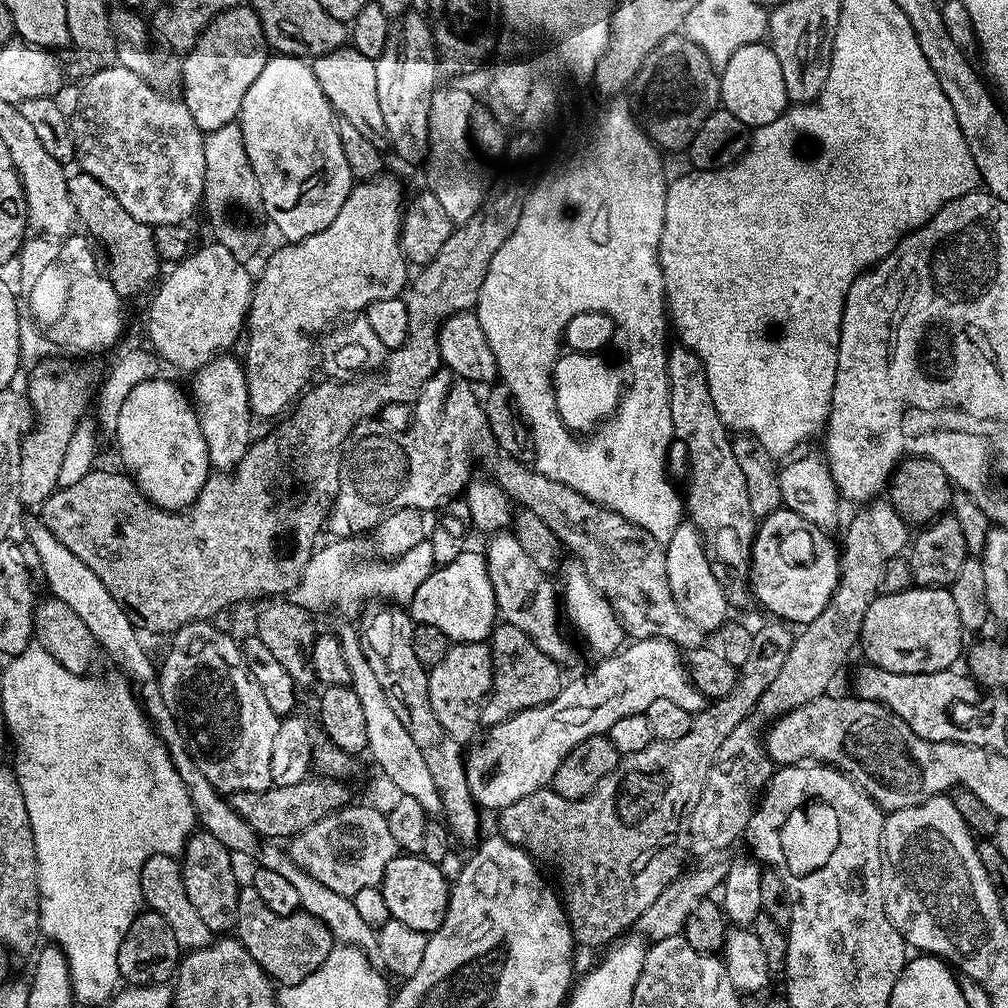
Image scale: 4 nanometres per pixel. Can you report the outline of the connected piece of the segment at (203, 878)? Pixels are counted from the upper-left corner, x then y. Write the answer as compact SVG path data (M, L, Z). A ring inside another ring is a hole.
M197 830L193 832L188 845L182 853L182 882L186 886L186 898L190 898L190 906L198 910L198 918L206 922L206 926L214 934L228 934L235 929L238 918L238 894L241 886L234 878L231 866L232 852L214 835Z

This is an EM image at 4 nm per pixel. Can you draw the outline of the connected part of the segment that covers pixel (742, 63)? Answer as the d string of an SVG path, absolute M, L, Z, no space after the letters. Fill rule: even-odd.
M764 42L743 45L733 52L720 72L721 105L749 129L766 126L785 113L790 101L780 62Z

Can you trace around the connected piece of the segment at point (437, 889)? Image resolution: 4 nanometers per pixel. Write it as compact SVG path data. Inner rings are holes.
M398 854L393 858L390 866L386 866L384 876L378 885L378 891L382 894L382 898L386 898L386 910L391 919L402 922L405 926L410 926L412 929L425 934L436 932L438 926L442 926L442 922L448 913L450 880L444 876L439 864L430 862L422 854Z

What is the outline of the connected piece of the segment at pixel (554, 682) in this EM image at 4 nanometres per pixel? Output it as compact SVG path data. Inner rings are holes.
M497 623L490 637L494 665L493 688L480 710L480 724L491 726L502 723L516 713L542 706L557 697L564 685L561 665L544 654L528 634L514 626Z

